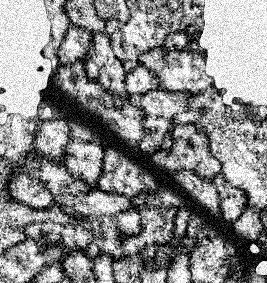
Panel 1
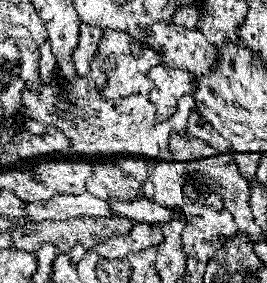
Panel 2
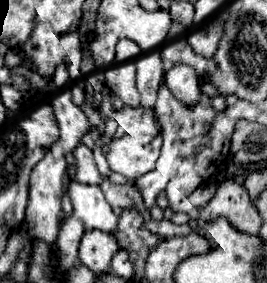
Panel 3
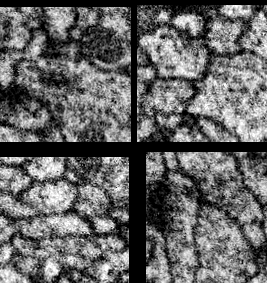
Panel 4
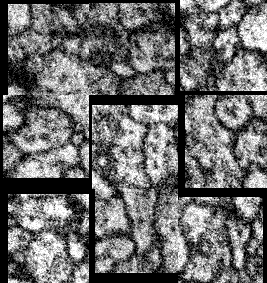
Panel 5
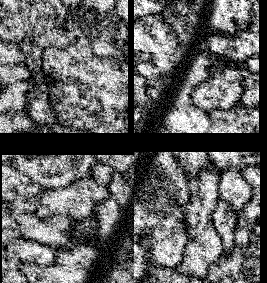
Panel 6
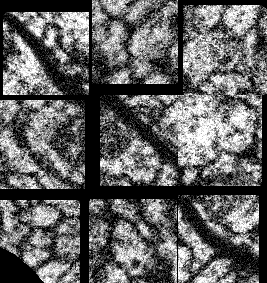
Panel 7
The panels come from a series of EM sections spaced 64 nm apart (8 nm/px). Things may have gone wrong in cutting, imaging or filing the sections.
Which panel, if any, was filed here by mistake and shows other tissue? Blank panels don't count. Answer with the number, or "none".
3

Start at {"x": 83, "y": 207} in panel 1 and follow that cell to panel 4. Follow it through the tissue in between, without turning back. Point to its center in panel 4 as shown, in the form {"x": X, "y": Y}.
{"x": 71, "y": 224}

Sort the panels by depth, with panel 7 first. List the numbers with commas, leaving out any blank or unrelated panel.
7, 6, 5, 4, 2, 1

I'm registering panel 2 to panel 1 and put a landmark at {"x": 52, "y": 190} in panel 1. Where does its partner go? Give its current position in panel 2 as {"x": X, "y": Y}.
{"x": 33, "y": 201}

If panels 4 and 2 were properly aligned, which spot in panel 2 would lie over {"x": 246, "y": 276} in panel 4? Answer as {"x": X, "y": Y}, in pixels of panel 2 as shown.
{"x": 226, "y": 238}

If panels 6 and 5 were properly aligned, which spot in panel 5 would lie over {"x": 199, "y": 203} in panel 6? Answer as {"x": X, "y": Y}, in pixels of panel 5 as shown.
{"x": 209, "y": 204}

